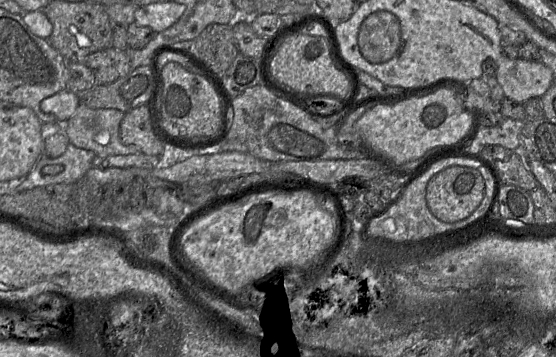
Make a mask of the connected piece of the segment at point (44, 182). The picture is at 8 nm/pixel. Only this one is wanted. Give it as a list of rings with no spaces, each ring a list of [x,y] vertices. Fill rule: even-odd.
[[[44,141],[44,154],[41,156],[41,158],[38,160],[38,162],[35,164],[33,169],[26,175],[24,179],[19,180],[16,183],[16,193],[30,190],[36,187],[41,186],[48,186],[48,185],[55,185],[55,184],[73,184],[77,181],[81,180],[86,172],[96,164],[97,161],[100,161],[101,159],[98,159],[97,155],[91,151],[91,150],[85,150],[82,148],[77,148],[73,144],[69,143],[67,146],[67,149],[65,152],[57,157],[57,158],[50,158],[45,155],[45,141]]]

